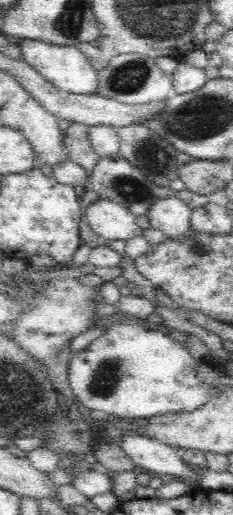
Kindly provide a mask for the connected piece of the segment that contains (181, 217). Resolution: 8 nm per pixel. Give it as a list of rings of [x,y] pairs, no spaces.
[[[177,196],[160,197],[156,199],[150,207],[148,207],[147,218],[150,220],[150,225],[154,229],[160,229],[167,237],[181,237],[187,234],[191,229],[191,209]]]

